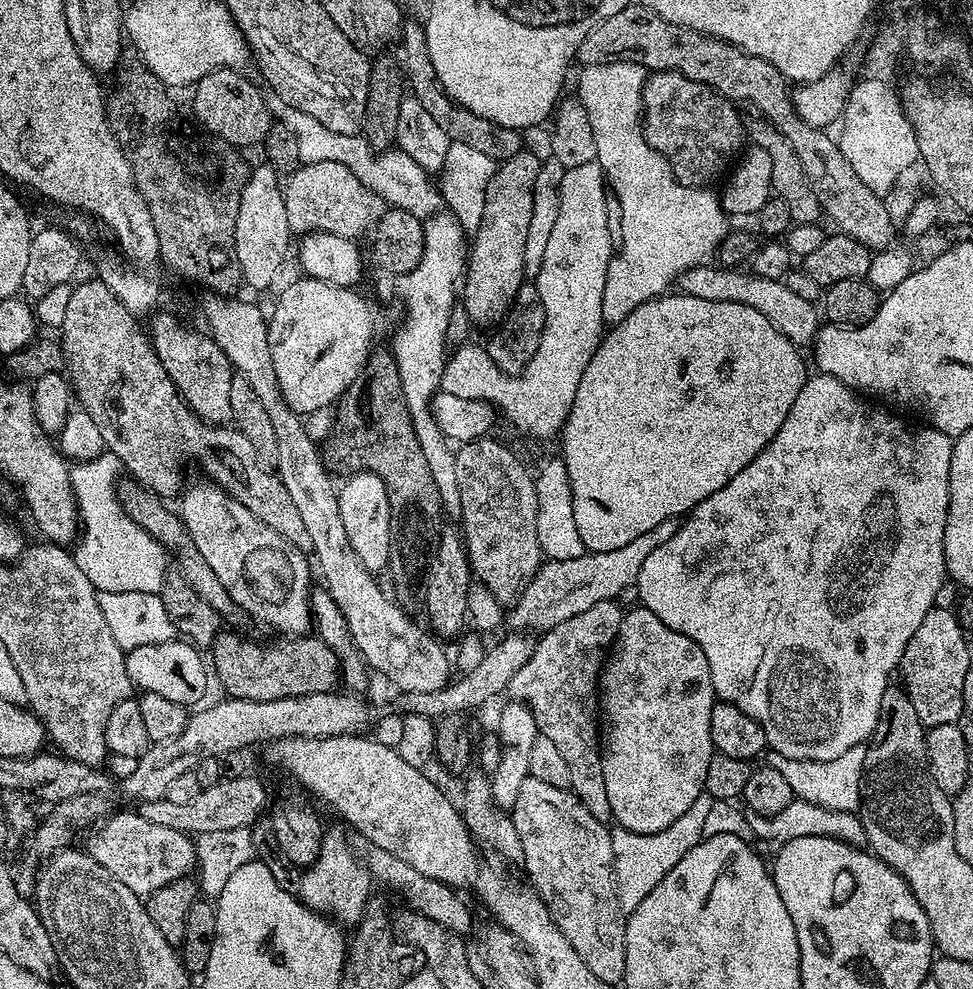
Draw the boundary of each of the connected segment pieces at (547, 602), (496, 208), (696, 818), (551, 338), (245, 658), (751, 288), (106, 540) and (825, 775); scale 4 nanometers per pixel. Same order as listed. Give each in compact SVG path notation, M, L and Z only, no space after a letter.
M679 519L658 522L654 530L646 530L634 538L627 546L618 546L618 550L606 550L605 552L585 551L583 556L570 558L569 560L548 560L541 563L540 569L528 579L520 595L516 597L507 613L506 620L512 628L525 634L543 634L549 632L554 626L567 622L569 618L575 618L590 610L597 602L603 600L616 600L619 595L631 589L636 583L642 565L653 550L658 550L662 542L674 538L679 530Z
M521 150L514 154L514 158L497 163L494 178L490 178L490 186L486 186L481 225L471 237L462 277L462 305L473 325L499 324L508 315L521 286L526 283L526 233L534 214L534 182L538 182L541 163L541 157Z
M707 794L694 798L690 810L686 810L682 818L674 818L674 822L670 822L666 830L658 830L658 834L638 834L619 826L611 829L612 873L616 876L616 893L624 913L634 911L638 902L642 902L642 898L646 898L646 894L650 894L650 890L654 890L654 886L658 886L658 882L670 874L672 867L704 839L703 826L712 804L713 799Z
M596 160L564 170L562 186L558 190L554 226L550 226L550 239L542 254L542 270L538 270L538 278L534 282L546 314L546 326L538 350L528 359L528 365L520 369L518 374L503 372L483 345L466 344L445 359L439 391L454 394L457 398L484 400L499 411L501 408L505 418L518 431L537 436L540 440L548 440L552 435L553 439L563 429L570 414L570 406L574 406L574 394L578 394L578 382L582 382L582 374L586 374L586 366L590 366L590 358L594 358L594 350L598 350L606 331L602 294L606 290L606 270L612 265L614 251L606 226L605 193L604 171Z
M222 632L212 643L212 668L229 697L248 701L272 701L288 696L328 693L337 689L342 660L326 640L324 642L306 634L276 638L280 640L260 645L239 636L236 632Z
M703 264L684 271L676 284L683 295L712 302L738 302L758 310L784 337L799 348L809 347L816 339L820 327L820 312L817 305L799 297L790 290L785 281L762 278L748 270Z
M111 454L77 463L71 469L82 531L74 544L79 569L89 578L97 593L155 592L164 586L170 560L159 542L126 512L118 495L118 477L122 465Z
M863 743L851 747L850 750L834 759L820 763L816 759L786 758L777 751L769 749L765 753L764 762L767 767L778 770L782 778L789 783L793 795L797 799L826 809L855 811L860 803L860 789L863 783L867 753L867 745Z

